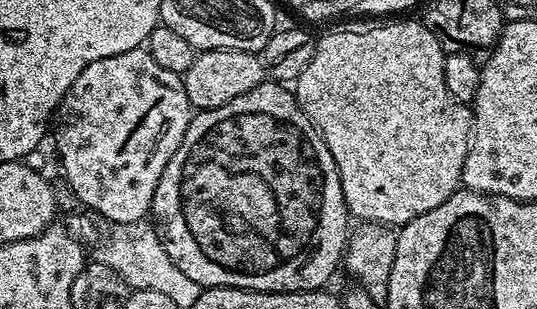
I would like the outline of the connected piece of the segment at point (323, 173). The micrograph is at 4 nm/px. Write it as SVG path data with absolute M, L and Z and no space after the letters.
M265 82L226 106L197 111L154 190L151 219L170 262L205 288L297 292L324 288L341 267L348 246L350 213L334 158L283 83Z

